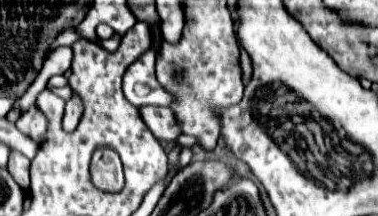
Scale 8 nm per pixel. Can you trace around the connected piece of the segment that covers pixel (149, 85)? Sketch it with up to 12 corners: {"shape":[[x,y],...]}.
{"shape":[[152,46],[124,74],[134,106],[172,106],[176,96],[156,80]]}

